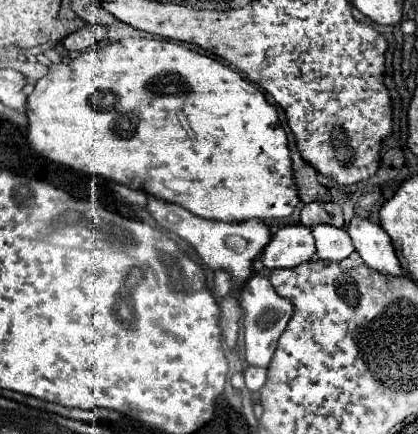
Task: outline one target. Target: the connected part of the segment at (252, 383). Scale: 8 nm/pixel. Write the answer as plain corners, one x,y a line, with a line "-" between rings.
247,367
245,369
245,385
249,391
259,391
267,379
267,369
263,367

